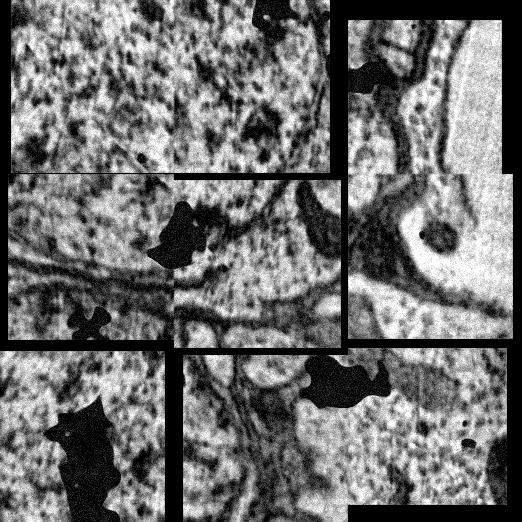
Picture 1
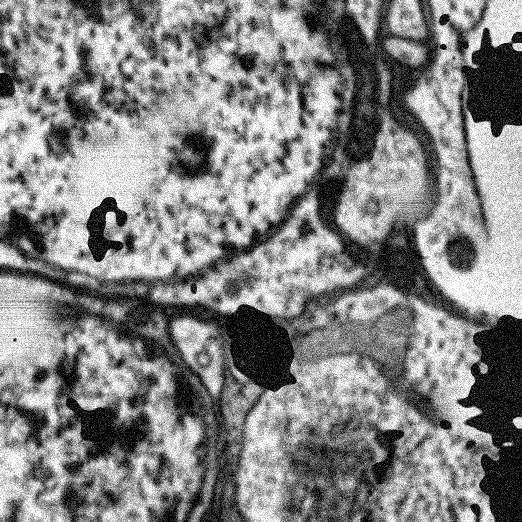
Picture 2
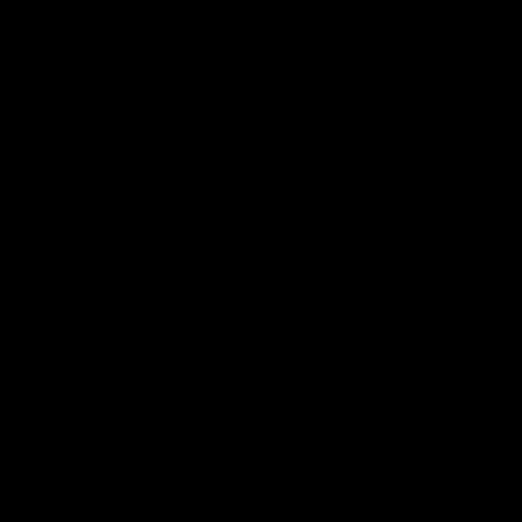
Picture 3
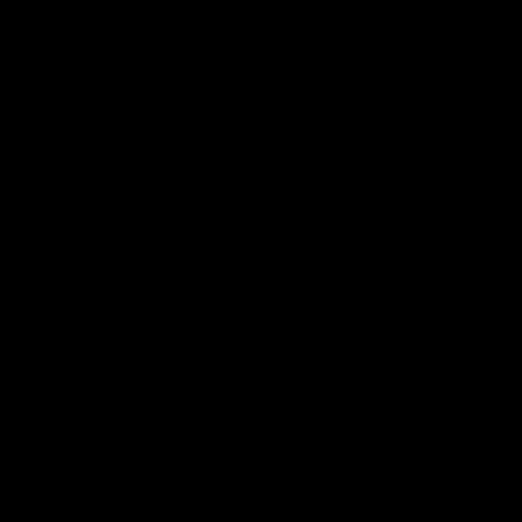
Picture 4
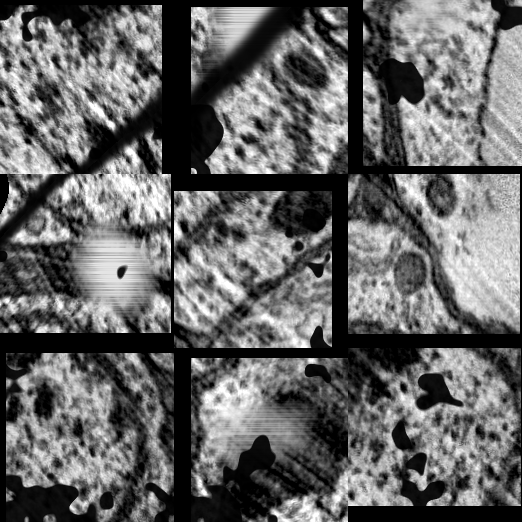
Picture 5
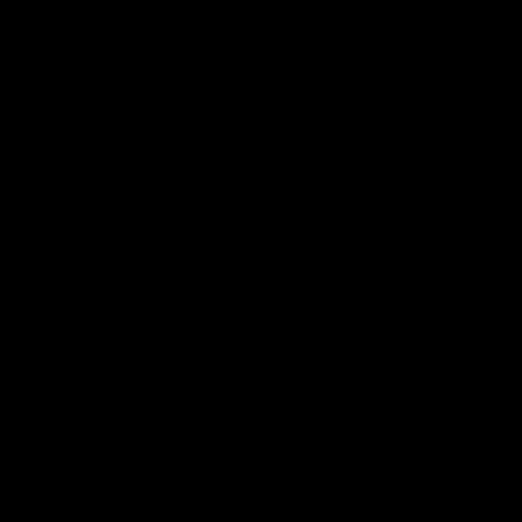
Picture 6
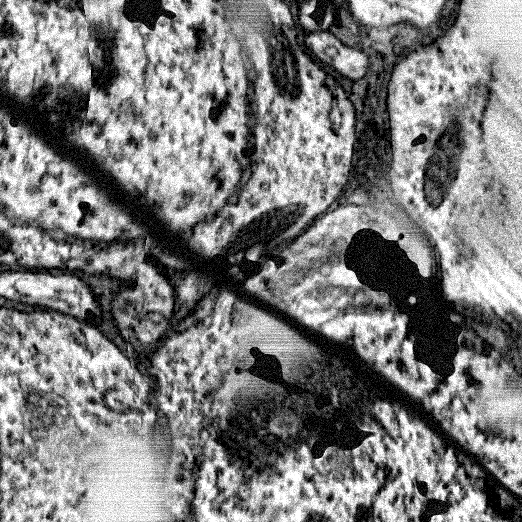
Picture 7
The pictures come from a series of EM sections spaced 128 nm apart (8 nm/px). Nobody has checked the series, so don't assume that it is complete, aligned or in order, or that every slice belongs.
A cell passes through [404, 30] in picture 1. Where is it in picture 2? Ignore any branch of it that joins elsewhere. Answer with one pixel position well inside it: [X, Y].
[405, 17]

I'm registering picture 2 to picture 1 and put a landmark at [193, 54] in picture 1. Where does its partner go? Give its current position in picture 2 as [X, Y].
[221, 68]

